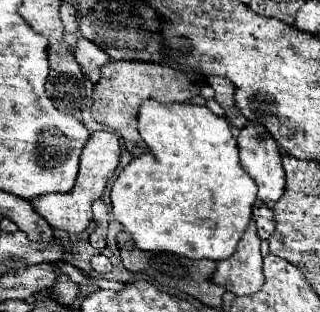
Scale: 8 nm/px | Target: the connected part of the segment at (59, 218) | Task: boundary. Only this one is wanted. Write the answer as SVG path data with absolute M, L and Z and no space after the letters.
M93 132L91 138L87 140L83 154L81 154L81 164L79 164L79 174L75 180L75 186L67 193L50 193L41 195L39 198L31 198L31 206L35 212L39 212L53 228L65 230L69 234L79 234L83 232L89 222L91 222L91 204L93 200L101 198L109 178L115 174L115 168L119 164L119 138L113 132Z

